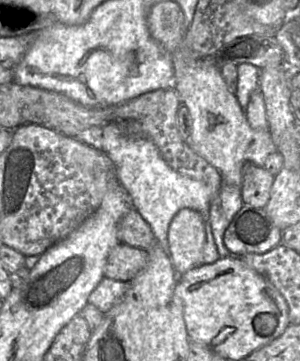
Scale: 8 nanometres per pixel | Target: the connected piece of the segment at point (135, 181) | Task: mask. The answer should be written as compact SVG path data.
M129 138L106 154L115 167L116 177L129 195L132 207L149 224L156 243L164 251L168 253L168 229L173 217L179 210L190 208L202 216L205 225L203 264L212 264L219 258L231 255L224 244L223 236L233 217L244 205L239 187L223 183L222 180L218 195L211 200L209 190L203 182L183 176L172 169L156 145L146 138Z

